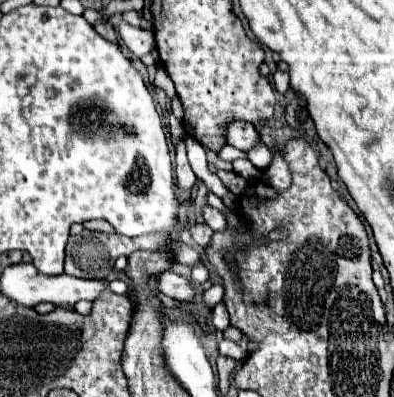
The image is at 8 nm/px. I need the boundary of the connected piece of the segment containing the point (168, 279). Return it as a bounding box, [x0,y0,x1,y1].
[158,272,194,300]

